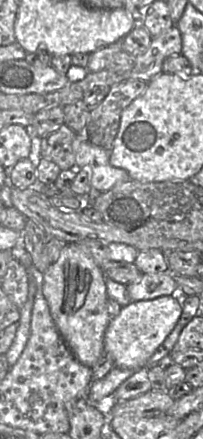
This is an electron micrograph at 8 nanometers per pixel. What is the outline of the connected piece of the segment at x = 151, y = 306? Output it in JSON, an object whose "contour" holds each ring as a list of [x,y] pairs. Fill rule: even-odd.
{"contour":[[[179,295],[131,302],[109,322],[104,333],[104,354],[110,355],[118,368],[137,371],[149,367],[157,360],[160,346],[176,326],[181,314]]]}

